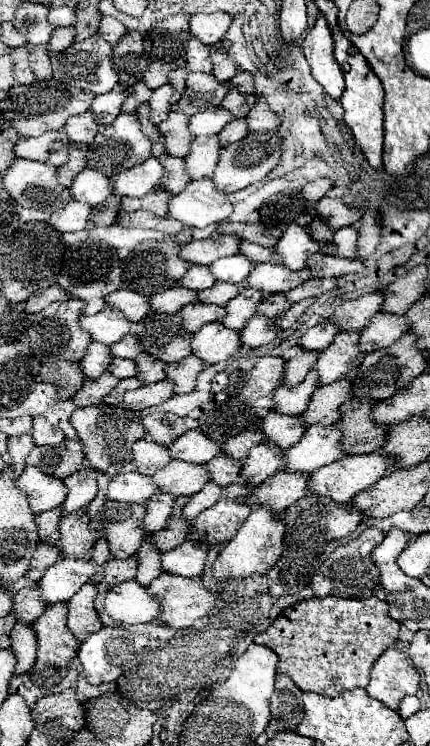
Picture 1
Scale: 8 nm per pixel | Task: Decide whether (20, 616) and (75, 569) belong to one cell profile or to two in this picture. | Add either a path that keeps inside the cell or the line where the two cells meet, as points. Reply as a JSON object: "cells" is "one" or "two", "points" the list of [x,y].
{"cells":"two","points":[[36,583],[36,587],[39,589],[40,592],[40,597],[43,599],[43,602],[45,602],[46,607]]}

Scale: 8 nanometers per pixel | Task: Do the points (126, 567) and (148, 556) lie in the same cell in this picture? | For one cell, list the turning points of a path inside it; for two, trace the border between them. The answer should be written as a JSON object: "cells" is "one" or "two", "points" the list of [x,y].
{"cells":"two","points":[[134,579],[136,576],[136,567],[138,566],[138,560],[135,555]]}

